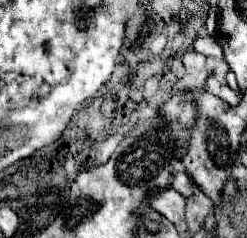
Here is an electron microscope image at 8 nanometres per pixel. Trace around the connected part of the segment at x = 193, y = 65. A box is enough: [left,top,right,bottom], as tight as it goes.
[173,51,209,93]

